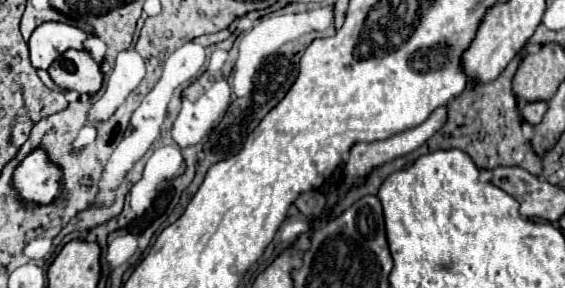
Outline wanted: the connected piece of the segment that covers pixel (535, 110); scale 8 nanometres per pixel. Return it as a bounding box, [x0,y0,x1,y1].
[520,101,548,125]

